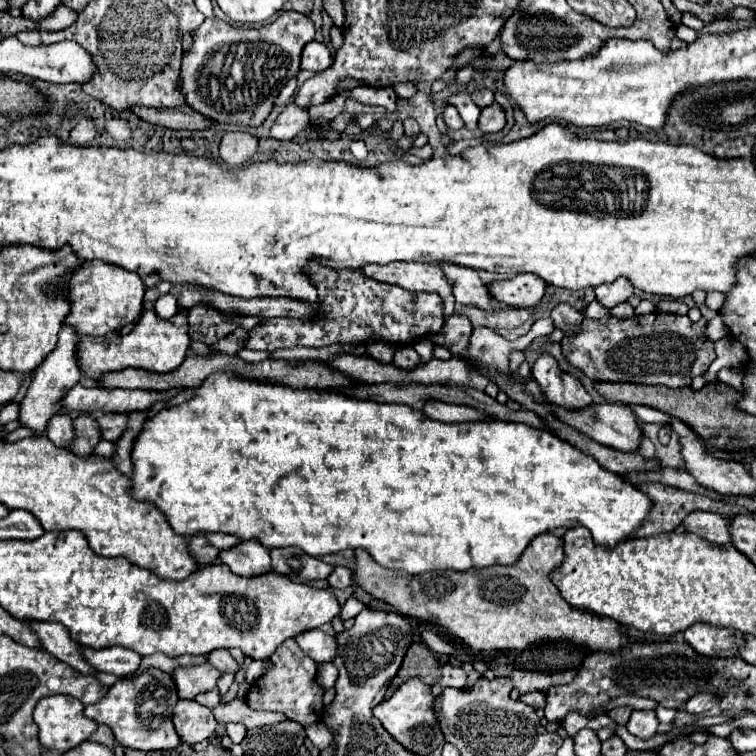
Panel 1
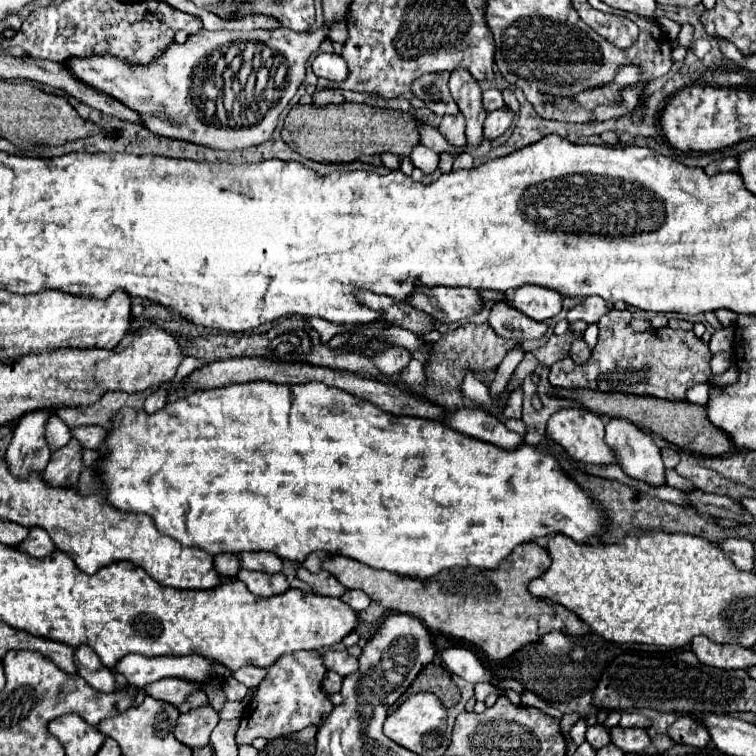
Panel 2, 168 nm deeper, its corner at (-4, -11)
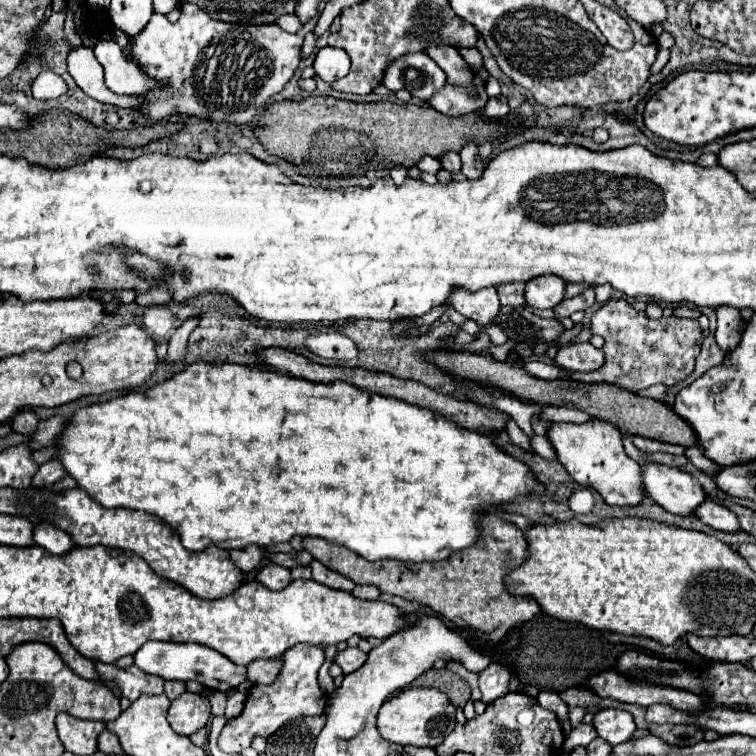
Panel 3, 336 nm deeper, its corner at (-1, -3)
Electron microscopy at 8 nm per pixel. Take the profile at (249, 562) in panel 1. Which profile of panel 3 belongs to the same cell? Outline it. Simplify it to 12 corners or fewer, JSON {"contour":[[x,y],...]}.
{"contour":[[267,563],[257,571],[257,583],[285,589],[291,573]]}

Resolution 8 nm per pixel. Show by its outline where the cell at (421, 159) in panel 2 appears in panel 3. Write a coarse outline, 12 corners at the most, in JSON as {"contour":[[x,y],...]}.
{"contour":[[425,155],[417,163],[423,173],[437,173],[441,169],[439,159]]}

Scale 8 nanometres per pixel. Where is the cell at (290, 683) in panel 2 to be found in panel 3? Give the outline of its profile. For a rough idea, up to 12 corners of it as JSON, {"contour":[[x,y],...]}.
{"contour":[[321,647],[281,655],[269,685],[251,687],[219,747],[241,753],[291,719],[323,715]]}

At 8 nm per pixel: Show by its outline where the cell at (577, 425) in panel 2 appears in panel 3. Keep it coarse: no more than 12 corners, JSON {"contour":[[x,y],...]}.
{"contour":[[609,421],[549,423],[569,475],[609,505],[645,497],[639,463]]}

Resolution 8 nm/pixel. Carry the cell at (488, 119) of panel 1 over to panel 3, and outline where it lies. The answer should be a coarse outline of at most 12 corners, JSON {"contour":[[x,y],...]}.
{"contour":[[505,95],[489,97],[483,115],[499,119],[509,113]]}

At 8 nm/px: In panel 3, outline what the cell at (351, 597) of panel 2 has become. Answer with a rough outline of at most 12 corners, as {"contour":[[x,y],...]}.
{"contour":[[357,585],[351,595],[357,599],[377,599],[379,589],[373,585]]}

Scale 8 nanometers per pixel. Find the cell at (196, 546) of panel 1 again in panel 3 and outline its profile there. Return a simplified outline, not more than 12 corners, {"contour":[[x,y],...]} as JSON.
{"contour":[[261,547],[233,549],[229,559],[245,573],[259,569]]}

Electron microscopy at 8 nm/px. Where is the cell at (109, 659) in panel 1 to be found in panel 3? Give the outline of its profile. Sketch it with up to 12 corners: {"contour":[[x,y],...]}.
{"contour":[[145,643],[135,665],[231,691],[245,667],[205,645]]}

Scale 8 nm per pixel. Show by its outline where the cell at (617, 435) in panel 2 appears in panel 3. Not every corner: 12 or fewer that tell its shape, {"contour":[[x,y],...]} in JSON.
{"contour":[[647,461],[647,495],[675,515],[707,499],[693,475]]}

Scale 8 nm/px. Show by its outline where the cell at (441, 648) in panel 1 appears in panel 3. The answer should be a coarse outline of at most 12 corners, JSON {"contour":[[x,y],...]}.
{"contour":[[503,665],[479,673],[483,701],[509,691],[511,673]]}

